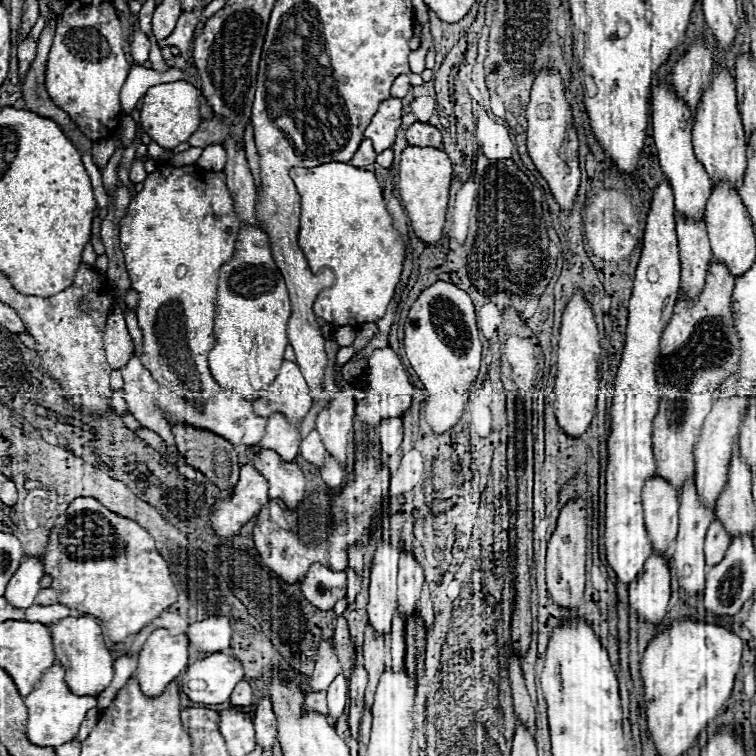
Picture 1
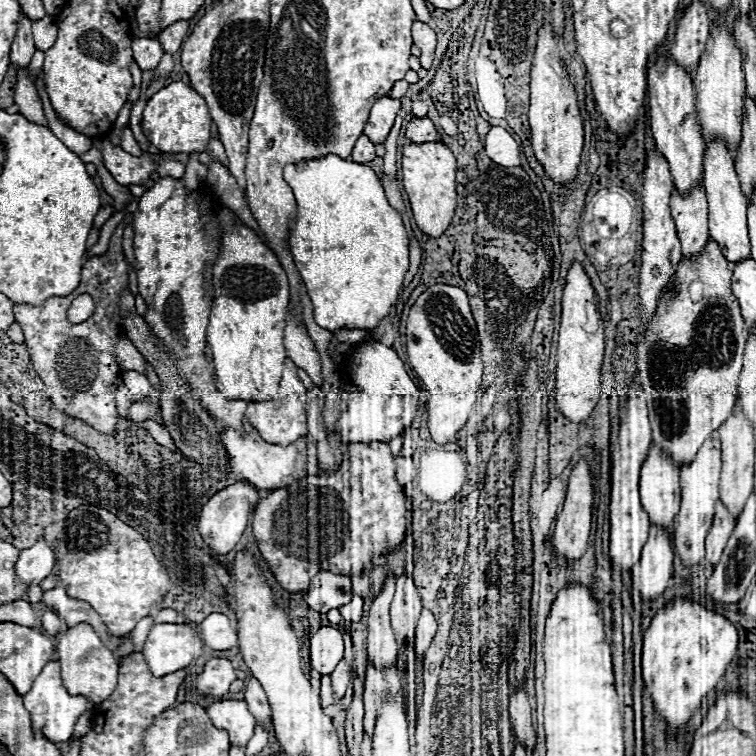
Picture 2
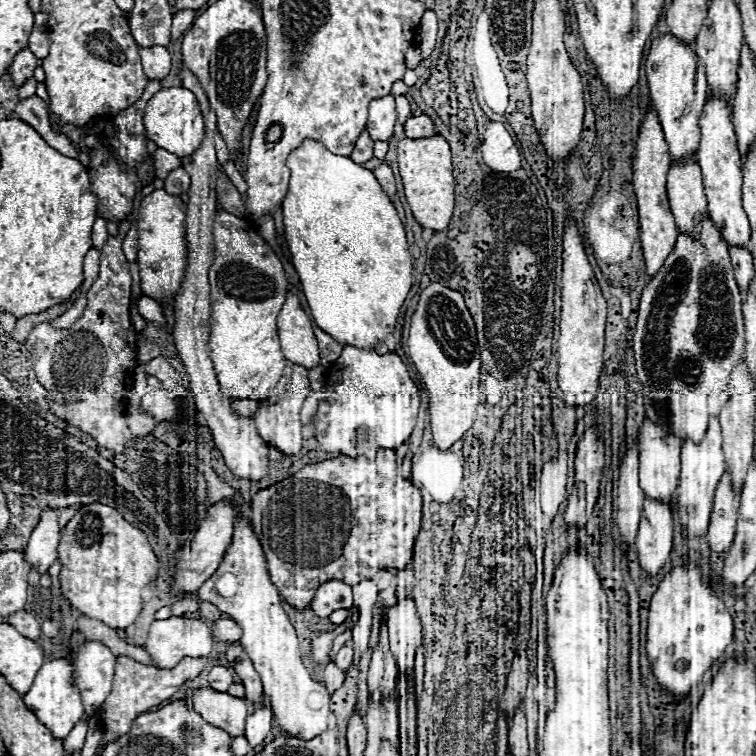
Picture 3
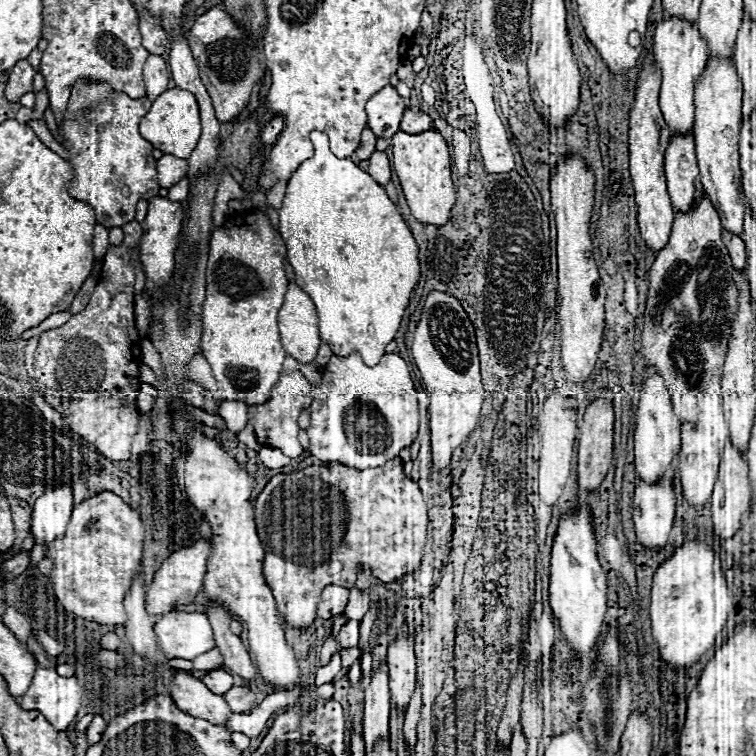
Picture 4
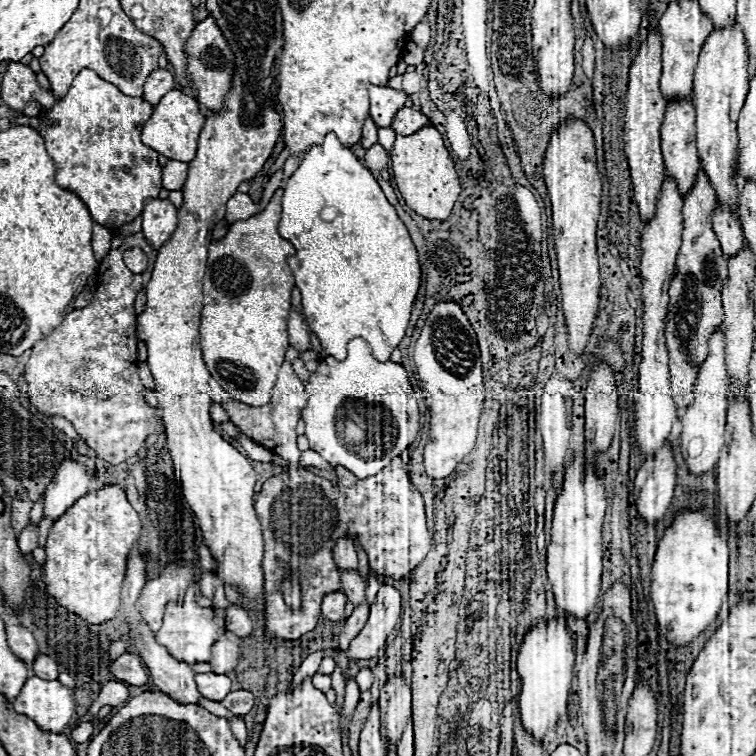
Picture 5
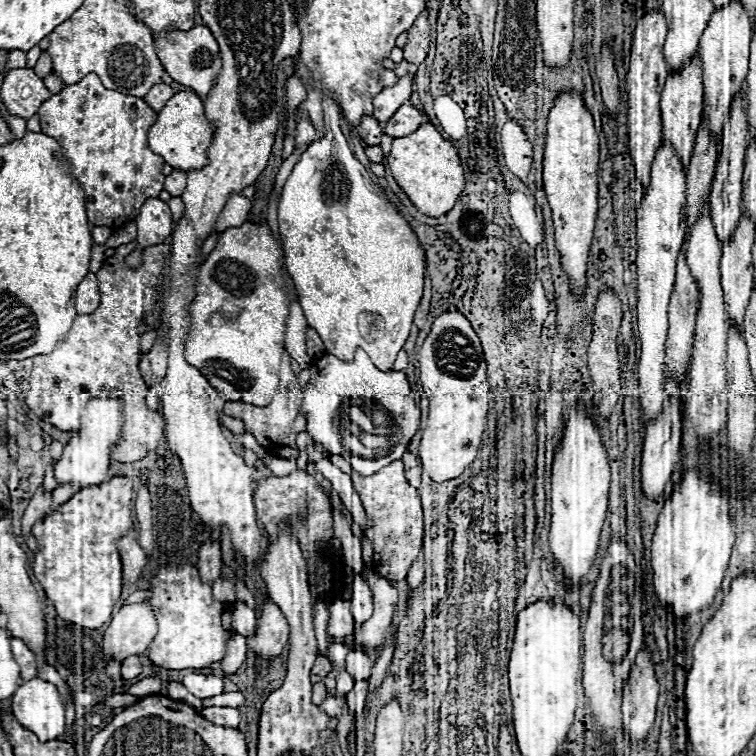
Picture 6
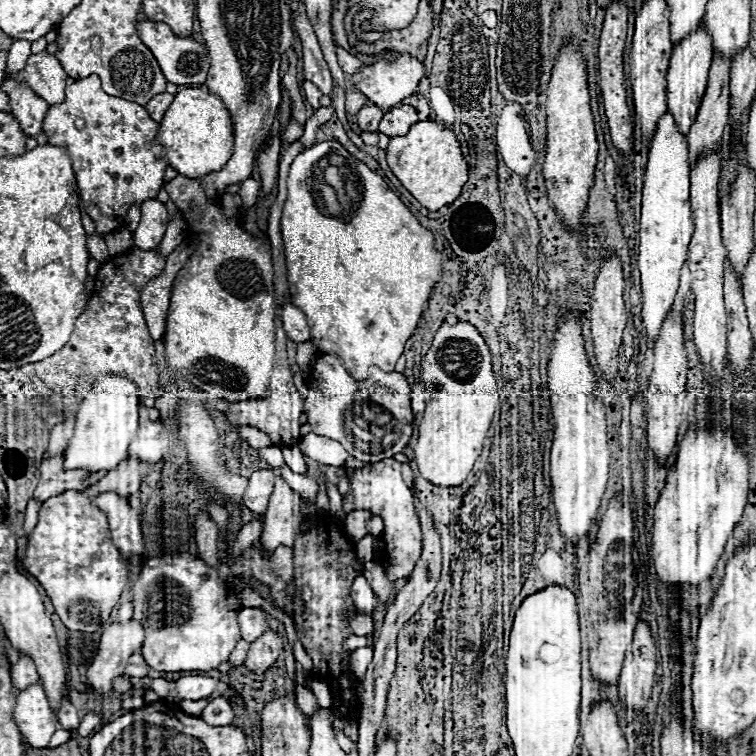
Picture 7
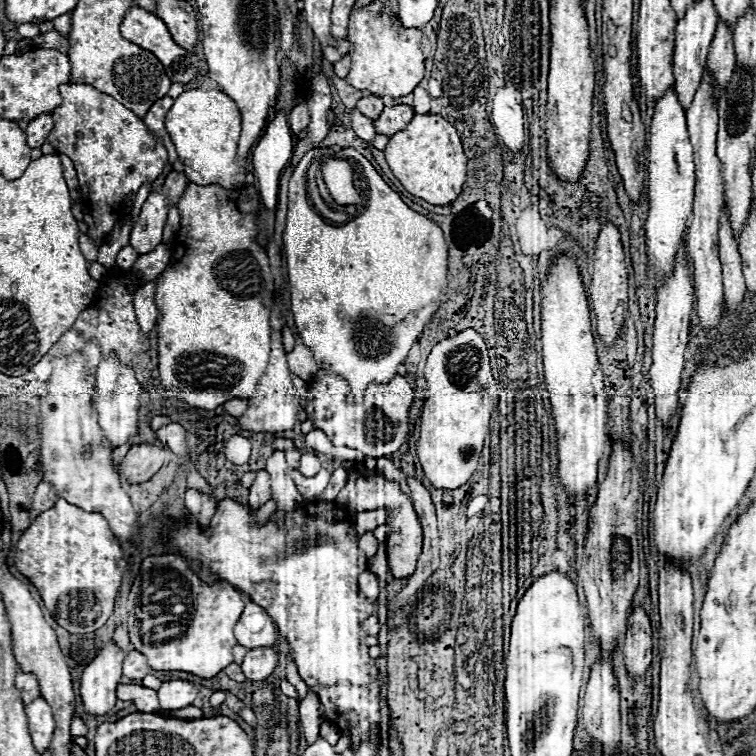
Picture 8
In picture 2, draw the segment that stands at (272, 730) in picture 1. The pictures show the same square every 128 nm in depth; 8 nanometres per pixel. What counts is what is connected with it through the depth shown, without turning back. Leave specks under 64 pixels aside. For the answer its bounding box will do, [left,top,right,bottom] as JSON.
[244,678,272,730]

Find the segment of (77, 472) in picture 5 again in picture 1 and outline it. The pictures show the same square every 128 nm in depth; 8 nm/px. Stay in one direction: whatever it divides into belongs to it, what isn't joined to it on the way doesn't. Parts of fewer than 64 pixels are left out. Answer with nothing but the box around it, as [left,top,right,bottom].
[4,556,44,608]

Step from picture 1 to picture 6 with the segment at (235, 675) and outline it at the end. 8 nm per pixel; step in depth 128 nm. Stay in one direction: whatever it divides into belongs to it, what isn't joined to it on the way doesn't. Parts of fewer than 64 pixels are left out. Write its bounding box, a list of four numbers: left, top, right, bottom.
[182,674,224,698]

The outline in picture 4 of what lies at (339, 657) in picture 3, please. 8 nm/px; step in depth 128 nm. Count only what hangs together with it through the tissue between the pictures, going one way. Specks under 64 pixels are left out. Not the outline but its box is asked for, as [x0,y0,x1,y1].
[338,620,360,648]

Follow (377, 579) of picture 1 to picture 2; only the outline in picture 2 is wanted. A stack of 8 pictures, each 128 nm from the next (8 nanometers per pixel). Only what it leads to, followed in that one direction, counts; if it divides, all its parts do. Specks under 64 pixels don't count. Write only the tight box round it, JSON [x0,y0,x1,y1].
[368,580,396,668]

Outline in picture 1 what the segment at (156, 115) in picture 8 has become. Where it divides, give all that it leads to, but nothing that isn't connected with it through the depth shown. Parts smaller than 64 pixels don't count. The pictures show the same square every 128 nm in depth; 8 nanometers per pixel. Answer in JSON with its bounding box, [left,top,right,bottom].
[132,30,150,64]

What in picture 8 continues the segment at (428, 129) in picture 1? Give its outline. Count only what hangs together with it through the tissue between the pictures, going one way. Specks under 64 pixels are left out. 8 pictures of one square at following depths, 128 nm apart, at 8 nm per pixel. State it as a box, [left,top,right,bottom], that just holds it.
[374,104,414,136]

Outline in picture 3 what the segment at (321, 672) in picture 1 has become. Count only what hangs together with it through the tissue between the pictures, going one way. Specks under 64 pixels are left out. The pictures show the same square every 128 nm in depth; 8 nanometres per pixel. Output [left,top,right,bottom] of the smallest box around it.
[312,620,356,664]

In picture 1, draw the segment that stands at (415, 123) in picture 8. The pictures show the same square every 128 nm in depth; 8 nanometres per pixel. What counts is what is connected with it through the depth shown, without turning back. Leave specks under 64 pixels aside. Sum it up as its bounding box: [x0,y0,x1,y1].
[398,146,452,244]

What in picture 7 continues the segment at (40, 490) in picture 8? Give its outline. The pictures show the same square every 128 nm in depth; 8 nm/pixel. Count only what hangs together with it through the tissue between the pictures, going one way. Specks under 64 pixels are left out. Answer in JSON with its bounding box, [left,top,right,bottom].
[24,500,42,534]

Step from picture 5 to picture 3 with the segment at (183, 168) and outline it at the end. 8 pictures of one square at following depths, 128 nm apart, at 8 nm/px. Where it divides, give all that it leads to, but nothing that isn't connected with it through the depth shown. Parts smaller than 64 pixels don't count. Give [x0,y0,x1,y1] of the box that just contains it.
[154,148,182,180]

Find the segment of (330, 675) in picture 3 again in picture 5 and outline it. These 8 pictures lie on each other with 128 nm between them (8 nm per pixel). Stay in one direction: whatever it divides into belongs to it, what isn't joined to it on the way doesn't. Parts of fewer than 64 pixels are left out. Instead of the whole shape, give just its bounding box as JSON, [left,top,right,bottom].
[344,584,400,660]

